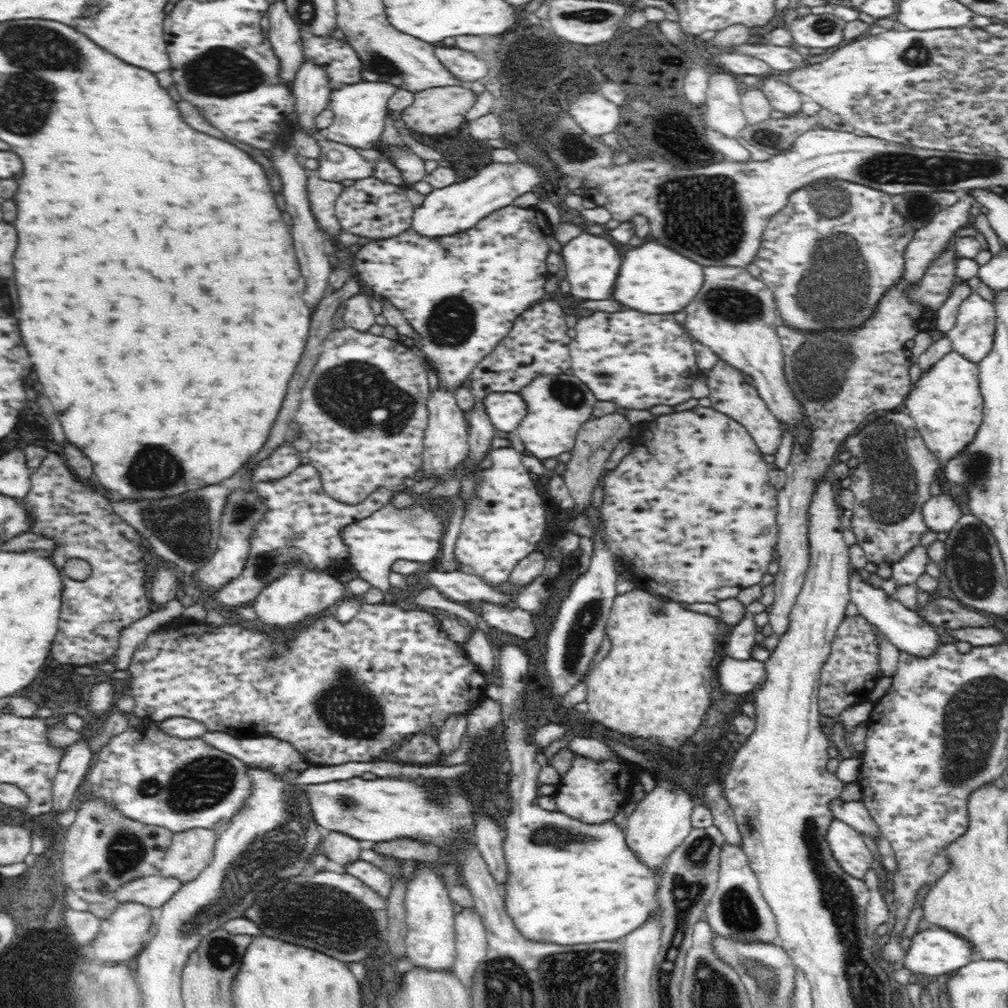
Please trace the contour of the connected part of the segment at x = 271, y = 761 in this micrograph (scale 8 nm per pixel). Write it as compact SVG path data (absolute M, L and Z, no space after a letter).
M206 731L201 736L208 745L227 752L241 760L247 767L270 769L284 774L290 770L306 770L307 762L289 742L270 737L235 737L223 732Z

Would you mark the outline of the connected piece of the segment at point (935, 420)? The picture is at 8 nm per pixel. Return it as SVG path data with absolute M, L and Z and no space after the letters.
M946 352L945 356L930 368L930 371L922 373L921 378L905 399L904 404L908 409L908 414L913 418L925 446L941 462L942 466L966 450L982 424L983 397L979 389L979 376L976 363L969 362L958 352Z

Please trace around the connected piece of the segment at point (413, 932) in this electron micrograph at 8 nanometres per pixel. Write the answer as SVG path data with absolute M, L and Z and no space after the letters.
M420 868L416 875L412 875L405 894L405 922L408 925L405 941L407 959L412 962L416 969L425 969L432 973L443 973L444 970L453 970L457 958L457 951L455 950L456 911L457 906L450 900L447 890L444 890L444 885L430 873L430 870Z

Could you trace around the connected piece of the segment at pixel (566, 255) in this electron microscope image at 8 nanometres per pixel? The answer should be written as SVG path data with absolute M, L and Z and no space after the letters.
M579 234L572 242L568 242L562 250L564 266L566 266L565 283L568 285L572 296L583 301L598 301L612 298L614 286L620 270L620 254L610 238L596 238L590 234Z

